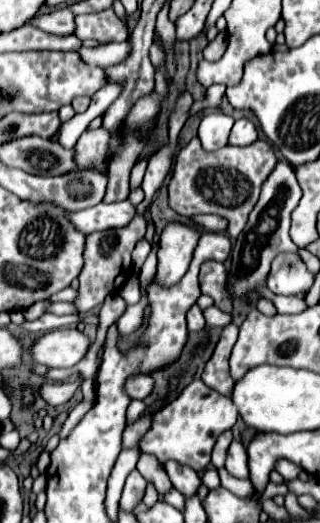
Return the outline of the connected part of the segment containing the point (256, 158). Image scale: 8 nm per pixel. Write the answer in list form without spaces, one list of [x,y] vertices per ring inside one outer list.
[[[191,139],[187,147],[183,147],[177,155],[175,155],[175,167],[173,167],[173,175],[169,179],[169,207],[173,211],[177,211],[179,215],[183,217],[193,217],[193,215],[201,215],[201,213],[215,213],[215,215],[221,215],[225,219],[229,219],[229,229],[227,229],[227,235],[237,239],[239,233],[243,231],[245,223],[247,223],[247,217],[249,213],[253,211],[257,199],[259,199],[259,193],[261,193],[261,185],[263,181],[269,177],[269,173],[273,171],[277,163],[277,157],[271,149],[271,145],[267,141],[255,141],[247,147],[221,147],[219,151],[215,153],[207,153],[203,151],[199,139]]]

